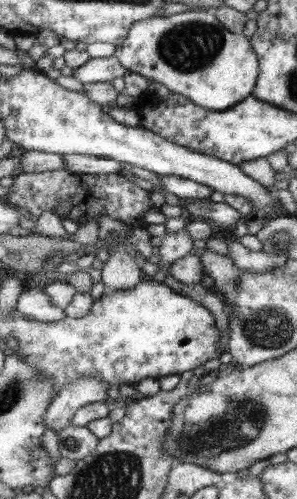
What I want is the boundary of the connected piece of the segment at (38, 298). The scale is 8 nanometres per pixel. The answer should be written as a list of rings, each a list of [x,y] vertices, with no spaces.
[[[42,286],[25,289],[25,292],[22,292],[18,298],[16,308],[25,317],[41,322],[55,322],[67,316],[62,308],[53,304]]]

